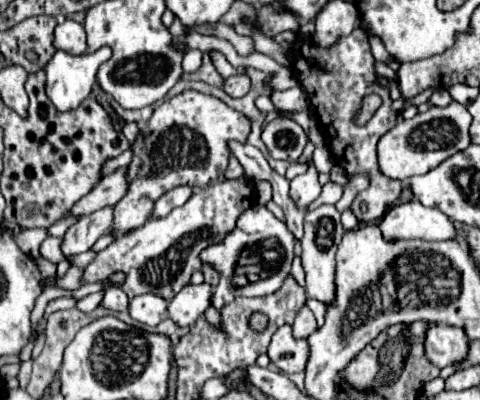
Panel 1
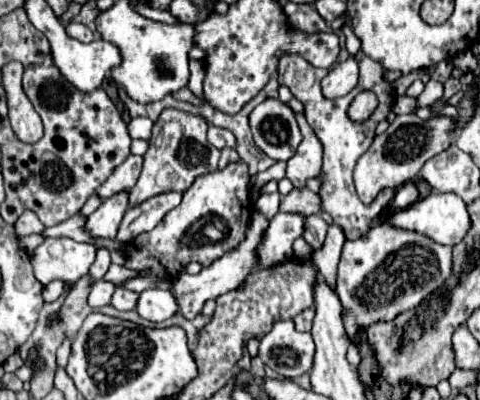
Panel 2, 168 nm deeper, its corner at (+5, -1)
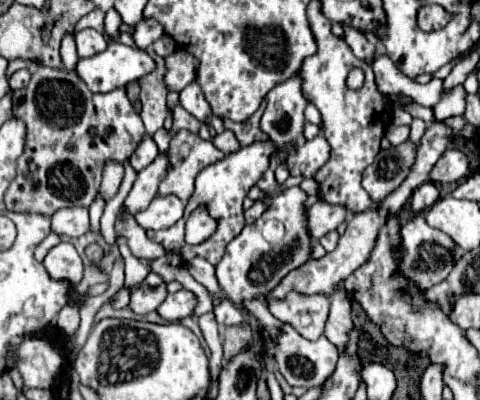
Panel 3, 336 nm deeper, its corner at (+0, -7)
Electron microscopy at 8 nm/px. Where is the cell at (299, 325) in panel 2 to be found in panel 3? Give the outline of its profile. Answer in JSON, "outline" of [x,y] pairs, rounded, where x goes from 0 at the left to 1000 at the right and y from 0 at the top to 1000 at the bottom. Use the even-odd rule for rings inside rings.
{"outline":[[[600,738],[583,758],[563,753],[558,773],[583,803],[604,808],[629,843],[658,853],[683,803],[688,748],[679,738]]]}

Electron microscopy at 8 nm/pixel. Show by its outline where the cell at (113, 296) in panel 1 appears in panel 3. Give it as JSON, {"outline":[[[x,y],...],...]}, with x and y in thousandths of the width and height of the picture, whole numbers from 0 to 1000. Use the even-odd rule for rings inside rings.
{"outline":[[[338,708],[333,718],[308,718],[308,713],[296,713],[292,723],[283,723],[275,738],[271,738],[271,773],[288,788],[300,788],[300,783],[313,783],[313,778],[325,778],[325,768],[346,748],[346,713]]]}

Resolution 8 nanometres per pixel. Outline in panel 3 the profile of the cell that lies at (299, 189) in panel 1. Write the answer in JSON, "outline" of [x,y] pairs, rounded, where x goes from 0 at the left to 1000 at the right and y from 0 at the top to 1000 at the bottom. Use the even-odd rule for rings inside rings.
{"outline":[[[663,338],[650,353],[625,363],[625,378],[617,378],[617,388],[604,388],[596,413],[604,423],[604,438],[629,438],[633,448],[646,448],[683,398],[688,398],[688,363],[675,348],[675,338]]]}

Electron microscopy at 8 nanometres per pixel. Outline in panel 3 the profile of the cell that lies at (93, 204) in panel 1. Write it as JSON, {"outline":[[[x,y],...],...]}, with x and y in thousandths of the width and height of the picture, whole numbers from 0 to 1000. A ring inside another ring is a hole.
{"outline":[[[313,338],[300,343],[300,358],[292,358],[292,368],[279,378],[275,398],[271,398],[271,413],[279,418],[283,433],[292,433],[296,423],[304,423],[321,398],[329,393],[329,368],[325,358],[313,348]]]}

